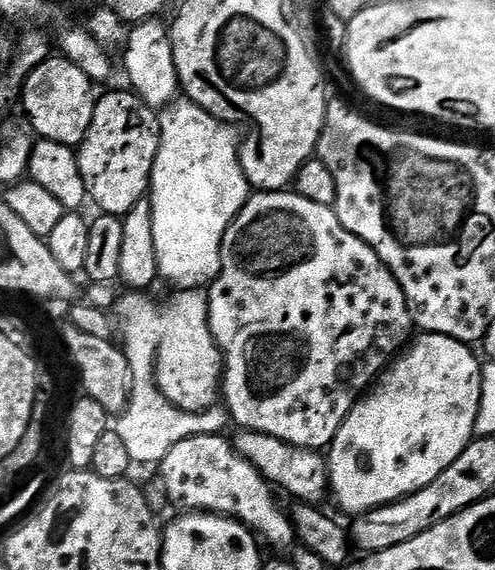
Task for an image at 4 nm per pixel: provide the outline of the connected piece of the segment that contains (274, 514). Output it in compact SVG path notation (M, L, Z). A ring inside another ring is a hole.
M187 433L184 439L172 442L165 457L158 460L157 479L167 494L168 504L172 508L180 507L178 510L183 513L205 511L238 519L250 531L256 532L264 544L290 548L296 542L295 527L290 514L279 508L272 484L238 455L230 438L195 434L199 433Z

